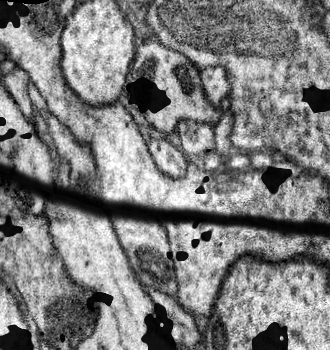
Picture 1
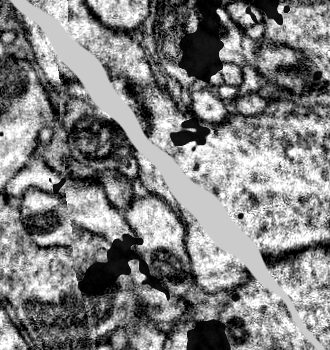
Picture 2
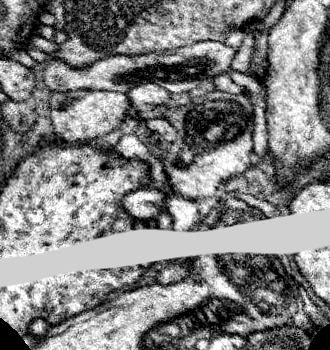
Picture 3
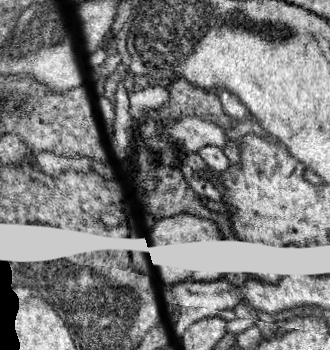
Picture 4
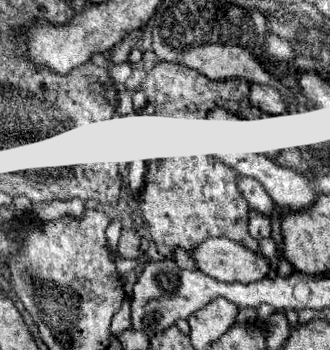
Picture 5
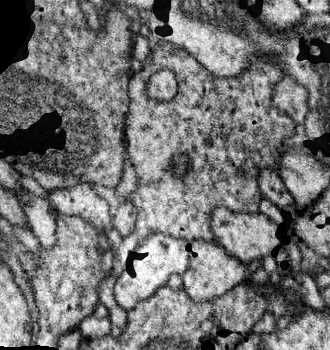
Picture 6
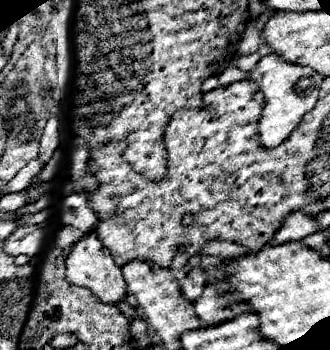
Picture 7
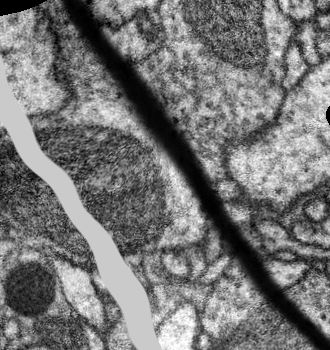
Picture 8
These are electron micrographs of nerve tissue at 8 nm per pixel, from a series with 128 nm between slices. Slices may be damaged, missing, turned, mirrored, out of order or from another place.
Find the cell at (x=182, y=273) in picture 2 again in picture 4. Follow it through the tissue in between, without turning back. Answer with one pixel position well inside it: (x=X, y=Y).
(x=175, y=237)

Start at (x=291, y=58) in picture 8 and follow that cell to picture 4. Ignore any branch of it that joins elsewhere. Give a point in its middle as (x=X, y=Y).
(x=232, y=106)

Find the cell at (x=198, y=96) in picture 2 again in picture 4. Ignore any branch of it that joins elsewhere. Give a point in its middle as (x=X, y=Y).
(x=216, y=158)

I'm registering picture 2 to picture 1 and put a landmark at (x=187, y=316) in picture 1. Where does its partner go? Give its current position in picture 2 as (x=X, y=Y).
(x=196, y=303)

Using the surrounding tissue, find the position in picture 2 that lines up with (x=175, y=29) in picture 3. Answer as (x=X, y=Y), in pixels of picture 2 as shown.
(x=51, y=258)

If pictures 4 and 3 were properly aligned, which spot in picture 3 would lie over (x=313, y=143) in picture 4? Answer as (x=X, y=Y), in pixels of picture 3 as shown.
(x=78, y=327)

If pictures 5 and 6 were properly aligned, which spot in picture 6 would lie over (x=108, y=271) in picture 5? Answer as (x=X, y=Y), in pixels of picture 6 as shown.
(x=103, y=241)

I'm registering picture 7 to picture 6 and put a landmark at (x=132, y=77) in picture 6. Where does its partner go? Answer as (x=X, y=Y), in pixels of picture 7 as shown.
(x=196, y=83)

